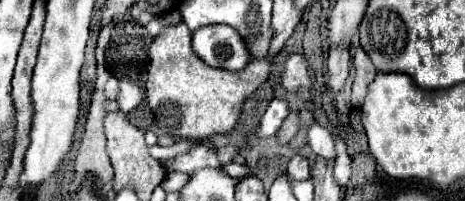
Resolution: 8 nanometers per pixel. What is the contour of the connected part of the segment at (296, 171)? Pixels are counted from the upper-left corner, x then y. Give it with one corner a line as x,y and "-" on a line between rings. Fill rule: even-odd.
294,154
288,160
288,172
296,180
308,180
308,174
310,174
310,162
308,162
308,158
306,156
300,156
300,154

